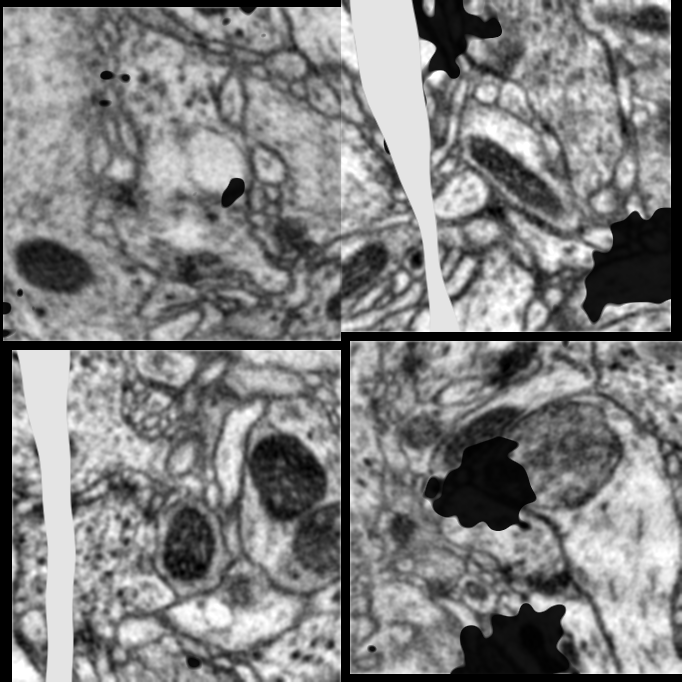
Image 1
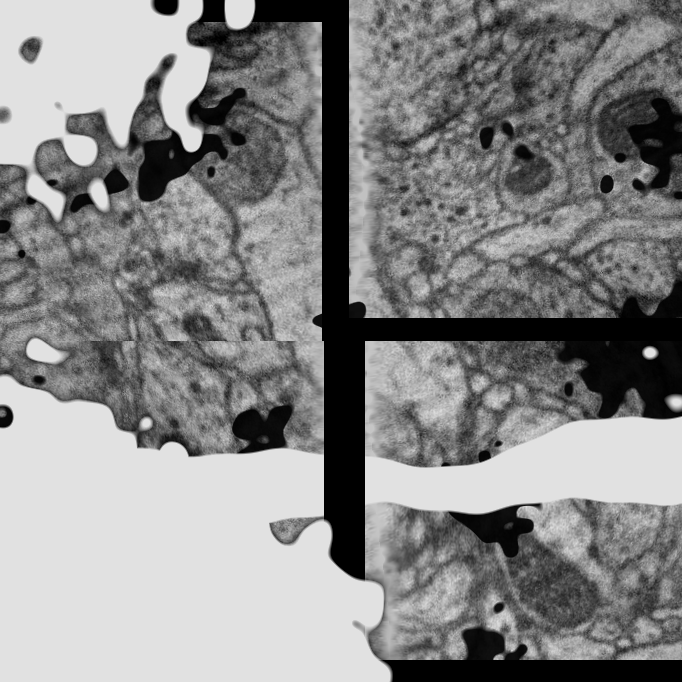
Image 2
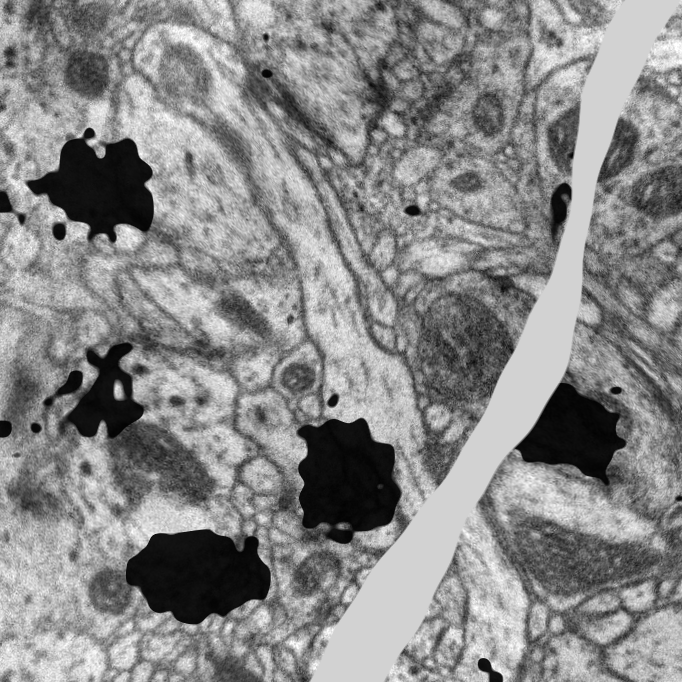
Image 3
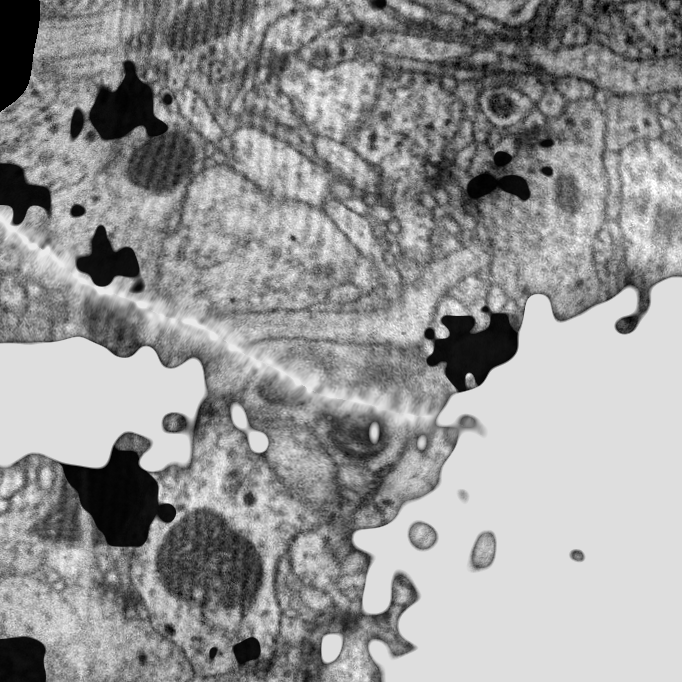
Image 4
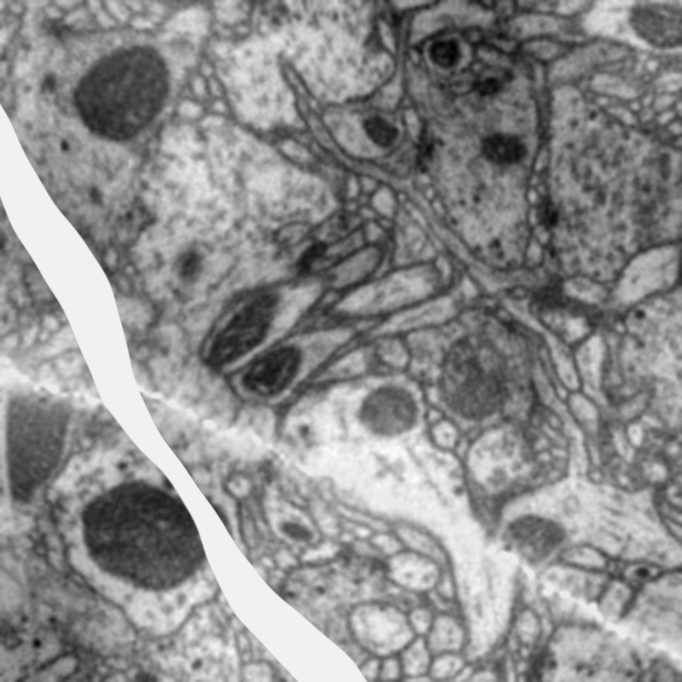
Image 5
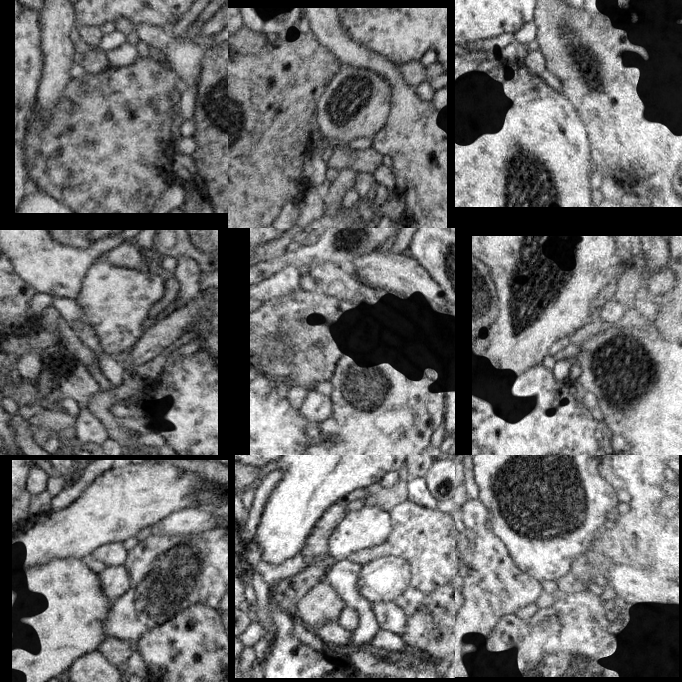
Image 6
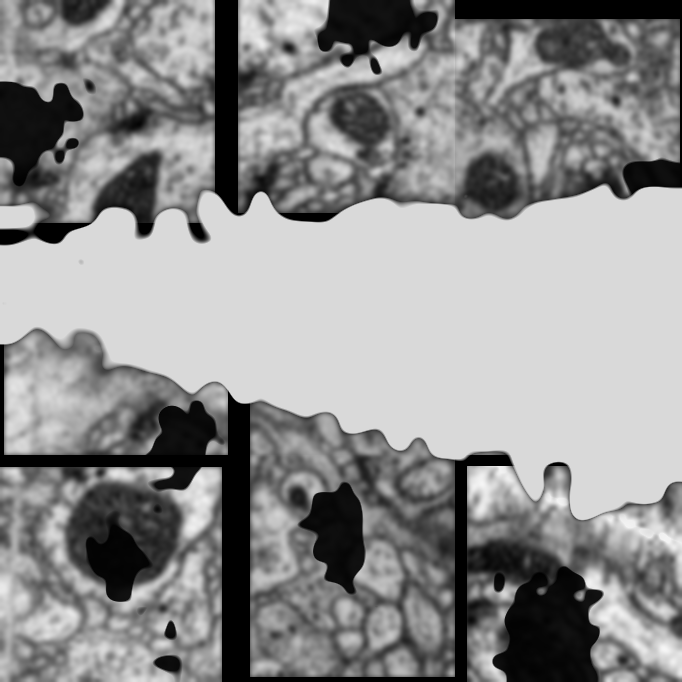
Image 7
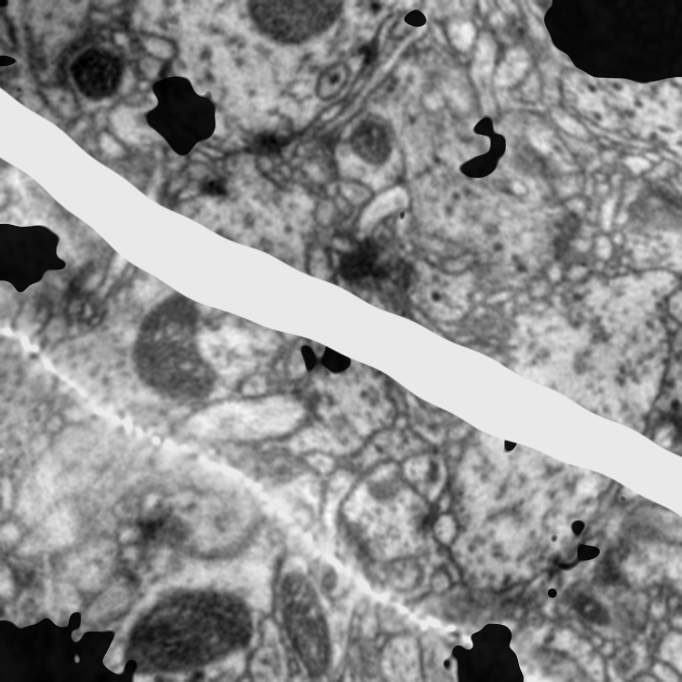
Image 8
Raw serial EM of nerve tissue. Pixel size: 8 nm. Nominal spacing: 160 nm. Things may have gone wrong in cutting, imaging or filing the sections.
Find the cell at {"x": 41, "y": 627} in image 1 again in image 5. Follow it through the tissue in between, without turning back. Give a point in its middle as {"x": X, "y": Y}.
{"x": 412, "y": 245}

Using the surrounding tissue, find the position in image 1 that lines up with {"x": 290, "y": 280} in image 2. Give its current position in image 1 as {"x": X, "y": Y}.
{"x": 621, "y": 573}

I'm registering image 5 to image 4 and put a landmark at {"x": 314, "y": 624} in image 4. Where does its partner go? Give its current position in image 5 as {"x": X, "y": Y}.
{"x": 296, "y": 571}

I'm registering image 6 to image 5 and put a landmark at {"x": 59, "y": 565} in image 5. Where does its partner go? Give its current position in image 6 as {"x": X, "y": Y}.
{"x": 615, "y": 511}

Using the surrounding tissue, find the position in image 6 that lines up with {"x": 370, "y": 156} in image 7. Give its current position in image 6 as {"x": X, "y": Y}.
{"x": 333, "y": 142}

